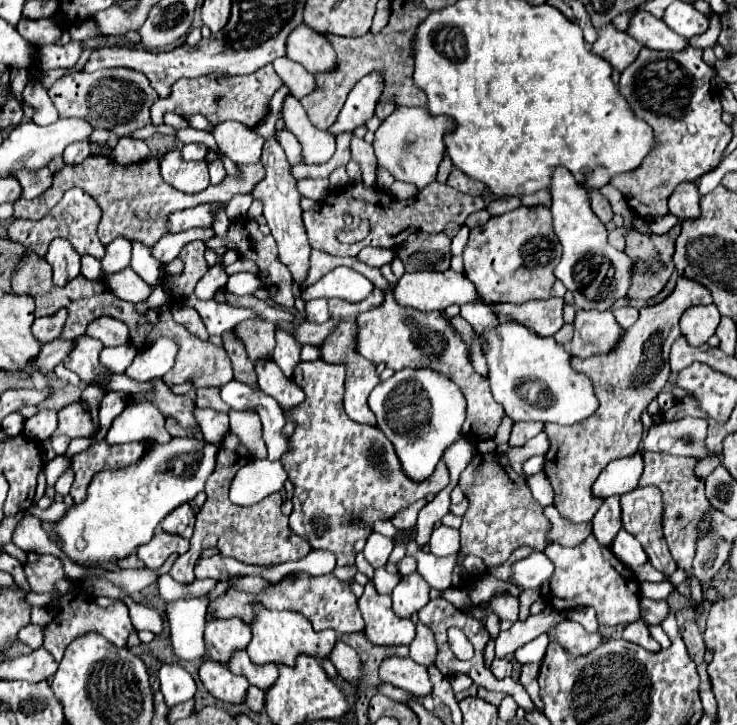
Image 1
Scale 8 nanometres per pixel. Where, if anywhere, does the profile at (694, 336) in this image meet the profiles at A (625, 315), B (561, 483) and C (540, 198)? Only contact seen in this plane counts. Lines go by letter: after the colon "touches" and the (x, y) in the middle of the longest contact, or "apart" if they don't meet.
A: apart
B: touches (688, 310)
C: apart

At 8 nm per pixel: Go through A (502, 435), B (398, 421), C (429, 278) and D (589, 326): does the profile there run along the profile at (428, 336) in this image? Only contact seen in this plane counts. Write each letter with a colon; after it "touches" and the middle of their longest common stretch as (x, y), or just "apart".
A: touches (497, 426)
B: touches (451, 381)
C: touches (409, 306)
D: apart

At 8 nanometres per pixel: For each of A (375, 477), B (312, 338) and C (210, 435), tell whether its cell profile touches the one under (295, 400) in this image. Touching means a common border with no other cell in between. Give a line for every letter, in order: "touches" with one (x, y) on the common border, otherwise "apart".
A: touches (304, 399)
B: apart
C: apart

